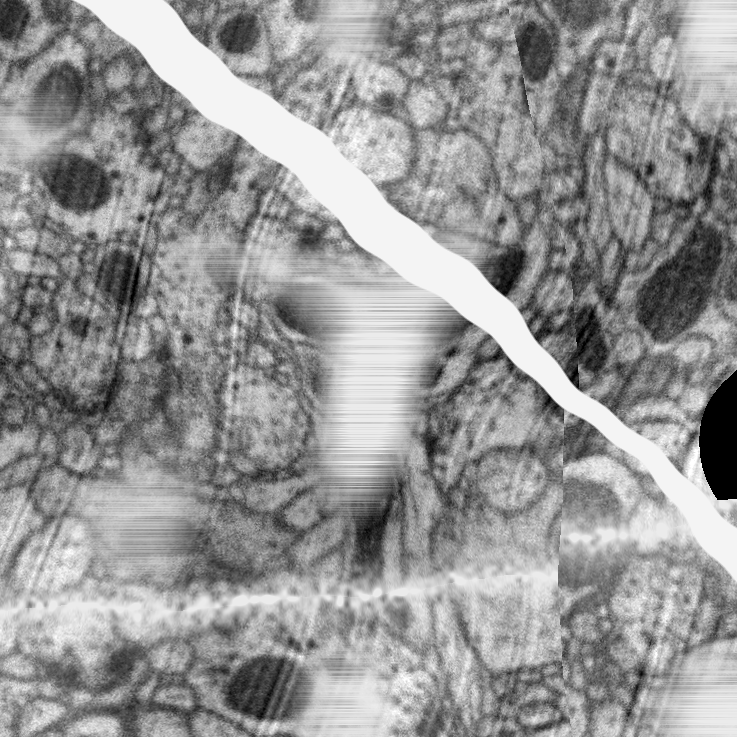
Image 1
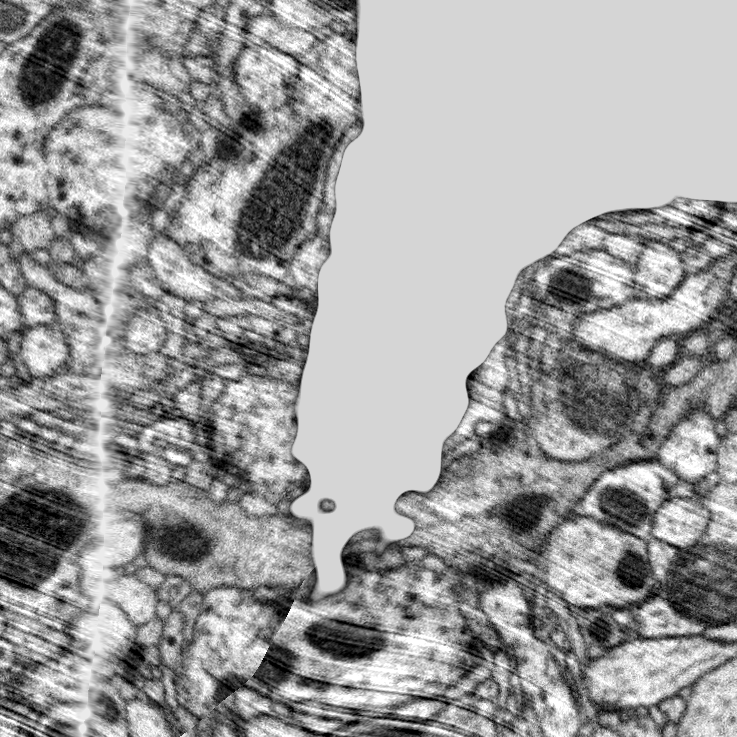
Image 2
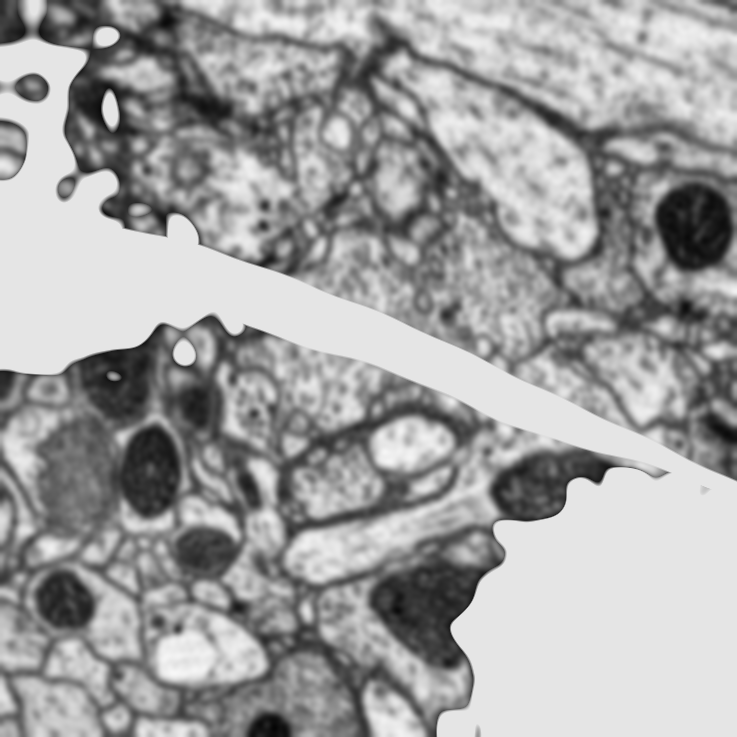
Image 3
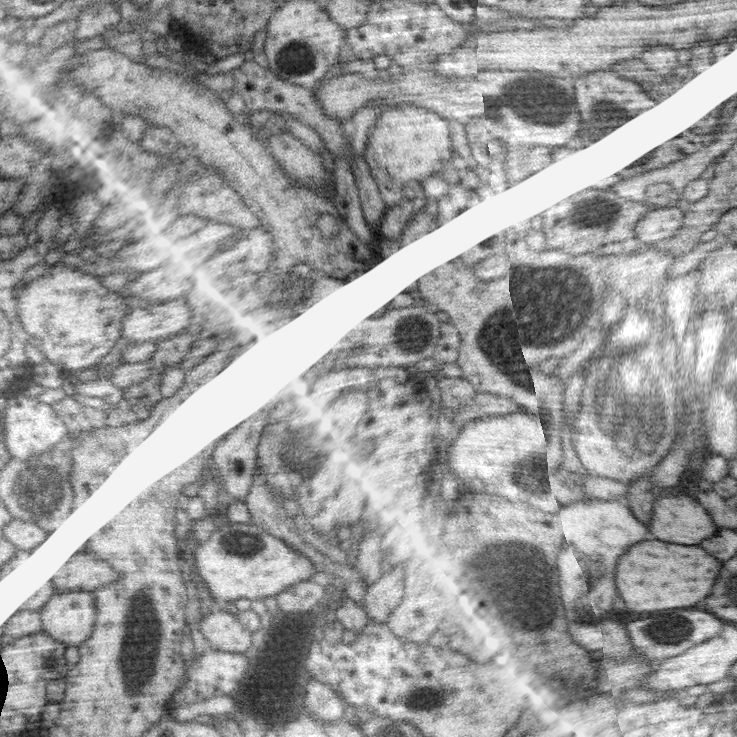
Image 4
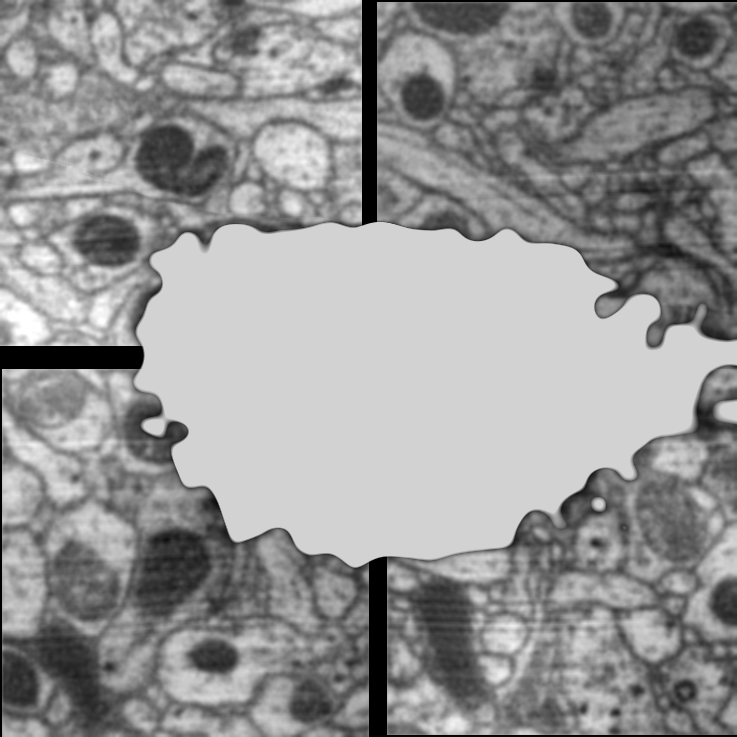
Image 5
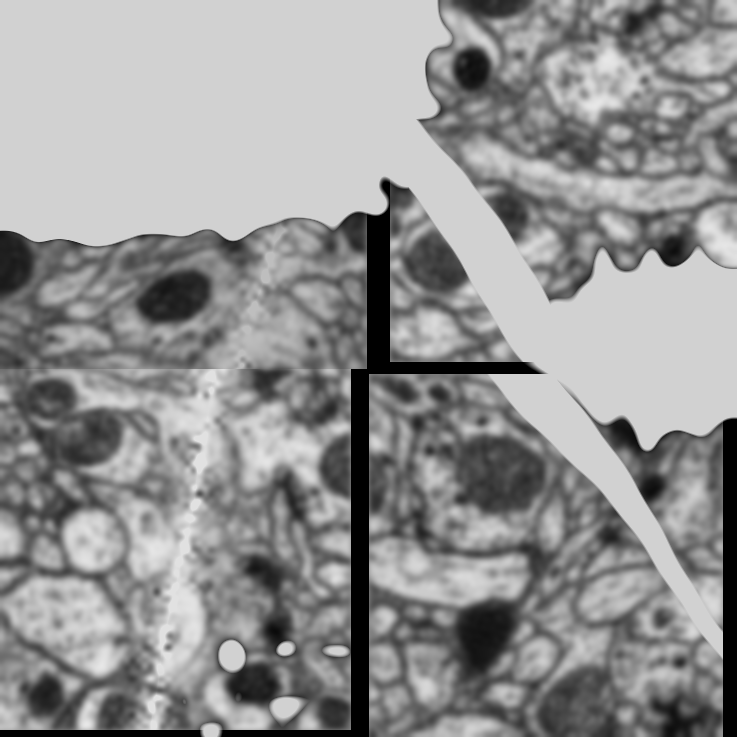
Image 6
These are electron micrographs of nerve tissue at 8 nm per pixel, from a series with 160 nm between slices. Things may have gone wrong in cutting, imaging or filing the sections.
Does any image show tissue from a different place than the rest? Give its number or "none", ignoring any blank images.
3

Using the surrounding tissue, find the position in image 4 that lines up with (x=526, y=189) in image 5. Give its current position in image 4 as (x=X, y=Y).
(x=213, y=139)

